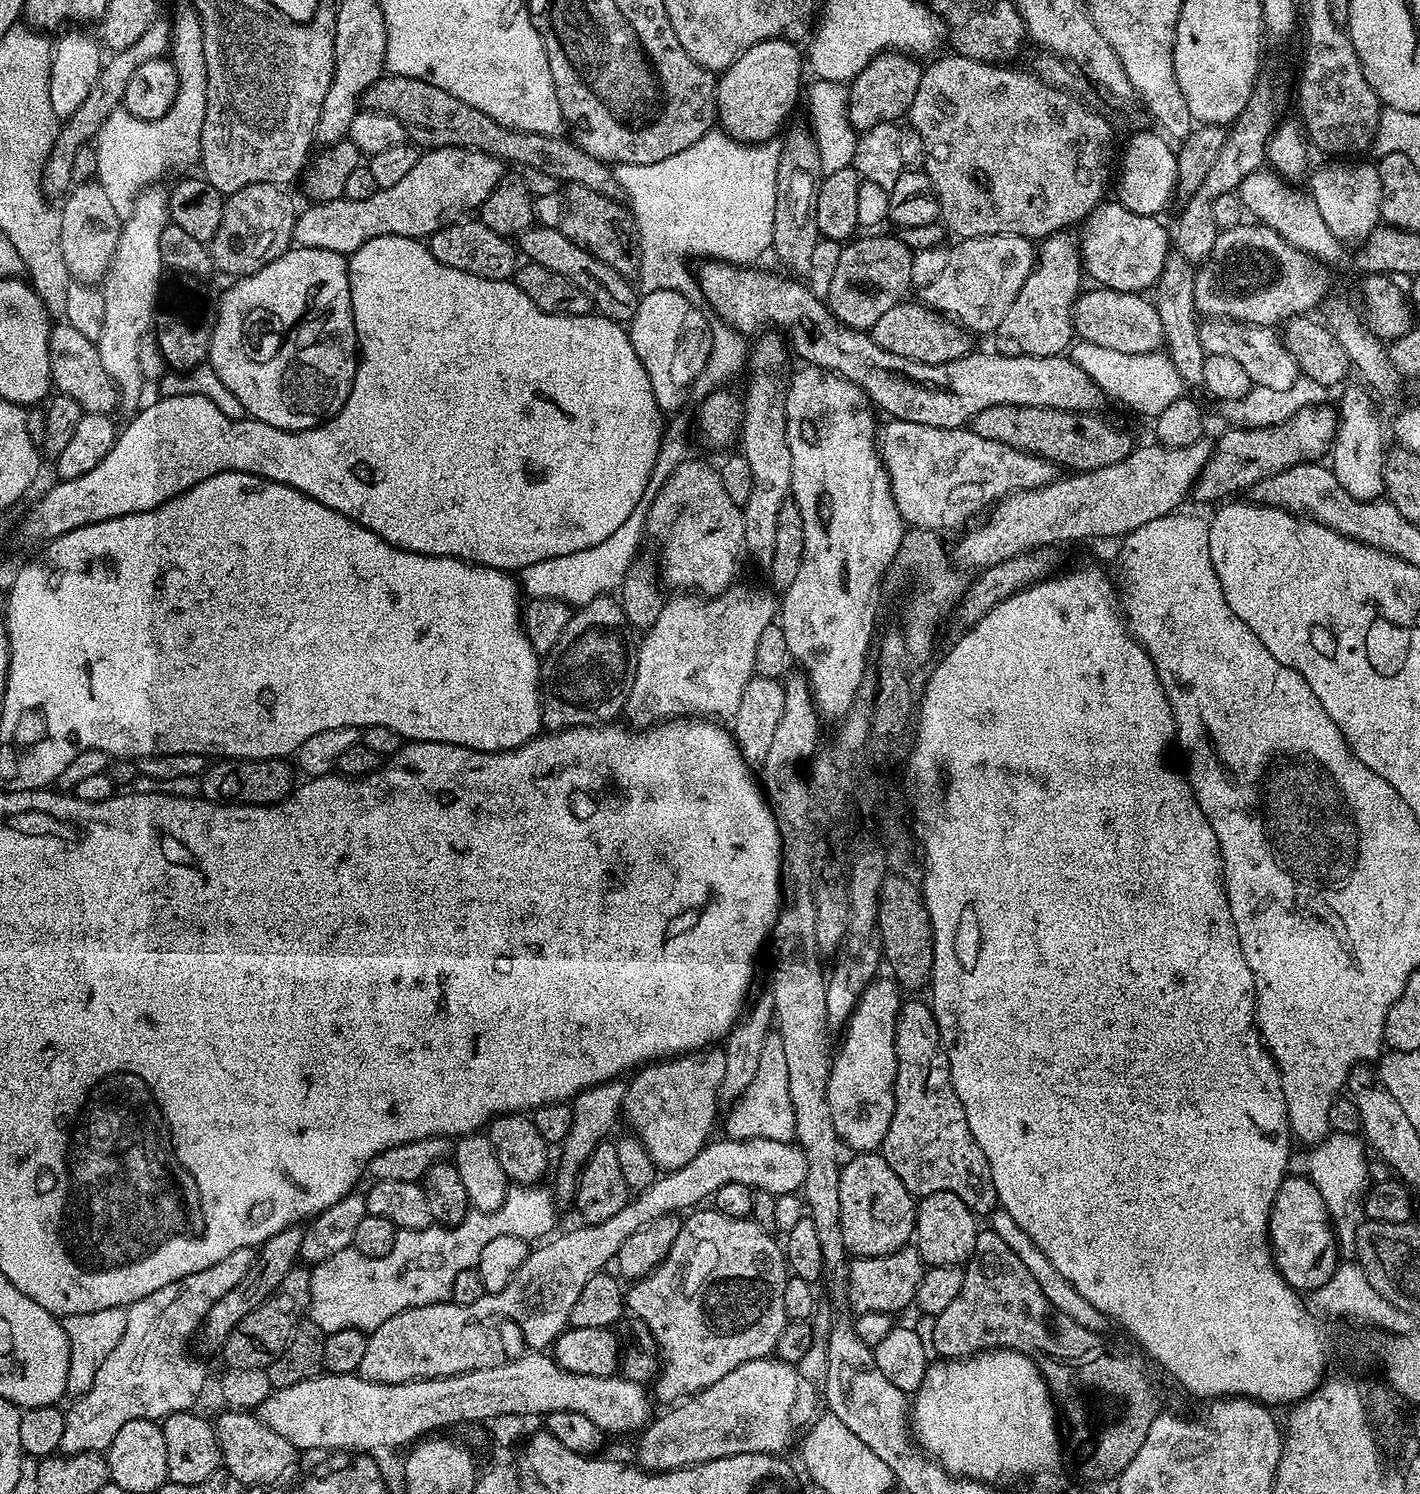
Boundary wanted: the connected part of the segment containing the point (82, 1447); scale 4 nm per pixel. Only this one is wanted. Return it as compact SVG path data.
M253 1249L234 1250L234 1254L226 1254L214 1266L206 1266L206 1270L198 1270L198 1274L190 1274L178 1282L170 1282L162 1286L162 1290L154 1290L154 1294L146 1294L138 1302L128 1305L126 1309L126 1330L122 1330L122 1338L118 1338L118 1346L110 1350L106 1362L94 1374L94 1386L86 1390L84 1396L75 1397L76 1404L67 1409L62 1430L60 1452L73 1456L79 1452L103 1453L110 1446L114 1434L126 1426L126 1422L135 1420L163 1421L171 1412L186 1412L200 1396L204 1383L208 1380L208 1372L204 1364L194 1357L188 1356L188 1336L195 1337L199 1333L210 1306L222 1298L232 1287L238 1286L242 1278L246 1278L246 1270L252 1265Z

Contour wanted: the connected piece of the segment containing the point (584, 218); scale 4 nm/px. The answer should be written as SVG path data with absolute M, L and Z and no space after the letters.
M568 184L563 189L564 212L558 225L560 232L570 238L582 250L594 254L606 266L618 270L623 276L635 277L640 270L640 233L629 209L619 203L619 199L603 196L581 184Z

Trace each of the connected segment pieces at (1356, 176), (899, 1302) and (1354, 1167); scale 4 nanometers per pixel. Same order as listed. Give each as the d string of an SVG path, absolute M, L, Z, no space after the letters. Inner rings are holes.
M1332 162L1332 165L1324 166L1316 172L1314 170L1309 175L1311 178L1308 193L1312 197L1312 201L1318 206L1318 212L1322 215L1326 226L1329 226L1331 233L1344 244L1366 240L1381 221L1381 188L1377 165L1356 163L1360 162Z
M905 1246L885 1256L866 1256L849 1263L846 1295L853 1313L885 1312L897 1314L903 1308L912 1308L918 1282L922 1282L926 1265L915 1246Z
M1333 1131L1319 1144L1300 1151L1291 1157L1291 1171L1295 1175L1304 1176L1318 1190L1318 1194L1322 1194L1322 1202L1326 1202L1328 1216L1336 1229L1339 1255L1344 1258L1355 1257L1356 1232L1366 1219L1364 1197L1370 1187L1368 1160L1364 1157L1365 1141L1359 1135Z

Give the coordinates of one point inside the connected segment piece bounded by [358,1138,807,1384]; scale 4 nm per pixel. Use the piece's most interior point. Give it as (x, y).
(446, 1339)

